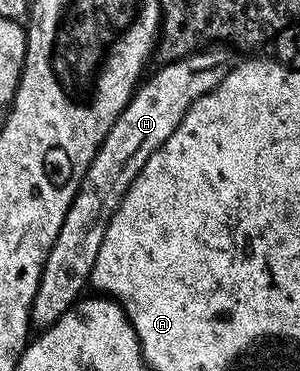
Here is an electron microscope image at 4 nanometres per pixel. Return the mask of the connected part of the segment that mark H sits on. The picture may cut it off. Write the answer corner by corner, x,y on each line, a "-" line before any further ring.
217,43
198,53
191,53
188,57
161,64
161,69
153,77
145,76
136,86
132,102
120,112
114,127
110,127
106,139
98,147
70,203
70,211
66,211
66,219
62,219
58,239
54,239
50,255
46,255
38,291
32,304
31,324
37,330
49,329
66,310
81,300
85,292
83,289
89,288
92,268
98,259
106,227
118,211
126,191
132,186
142,167
146,167
150,155
154,155
154,151
158,151
158,147
166,143
174,127
182,123
188,108
202,95
216,89
218,83
222,83
234,64
231,52
233,53
231,48

